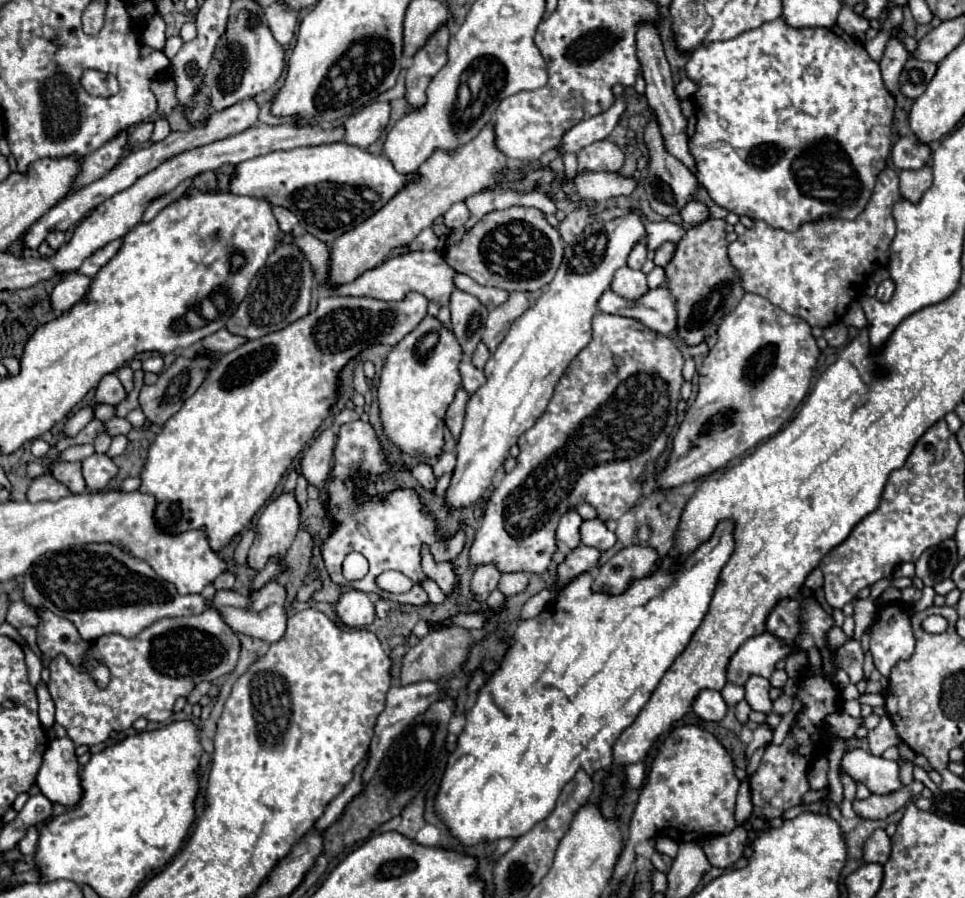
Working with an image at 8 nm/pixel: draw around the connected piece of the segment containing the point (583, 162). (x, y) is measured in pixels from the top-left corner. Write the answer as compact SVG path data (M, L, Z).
M599 140L599 142L593 142L591 146L585 146L583 150L579 150L577 160L579 160L579 170L617 172L617 170L621 170L621 166L625 162L625 154L617 144L613 144L609 140Z

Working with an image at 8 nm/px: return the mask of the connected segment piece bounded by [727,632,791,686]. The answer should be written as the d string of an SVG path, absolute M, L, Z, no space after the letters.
M763 632L749 638L729 660L727 682L743 686L749 676L769 678L775 670L777 660L787 658L791 648L785 648L773 634Z

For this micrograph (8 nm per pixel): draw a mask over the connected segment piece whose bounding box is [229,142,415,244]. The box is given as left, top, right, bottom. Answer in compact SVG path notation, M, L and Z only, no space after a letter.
M337 142L279 150L241 162L229 176L229 192L237 196L261 198L271 206L291 210L309 234L331 244L335 238L383 208L387 200L413 178L415 174L397 174L393 164L383 156L373 156L367 150L347 142Z

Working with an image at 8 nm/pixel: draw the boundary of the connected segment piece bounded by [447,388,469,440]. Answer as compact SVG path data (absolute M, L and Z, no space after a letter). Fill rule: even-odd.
M461 388L457 394L455 394L455 400L453 404L449 406L447 410L447 428L451 430L453 438L457 440L461 430L463 430L463 420L465 420L465 408L467 408L467 402L469 402L469 394Z

